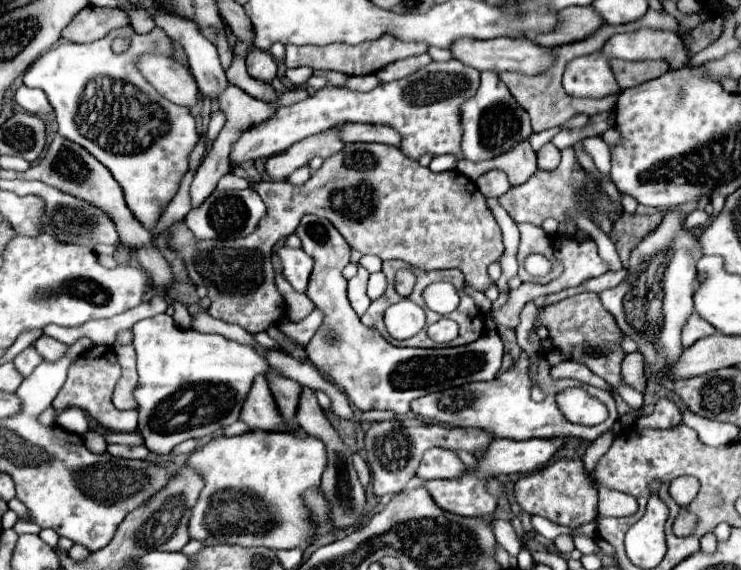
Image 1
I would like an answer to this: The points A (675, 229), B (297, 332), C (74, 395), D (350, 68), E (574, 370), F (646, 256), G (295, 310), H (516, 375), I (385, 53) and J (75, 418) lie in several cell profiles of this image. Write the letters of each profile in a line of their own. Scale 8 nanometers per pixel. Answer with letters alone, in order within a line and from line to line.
A F
B
C
D I
E
G
H
J

